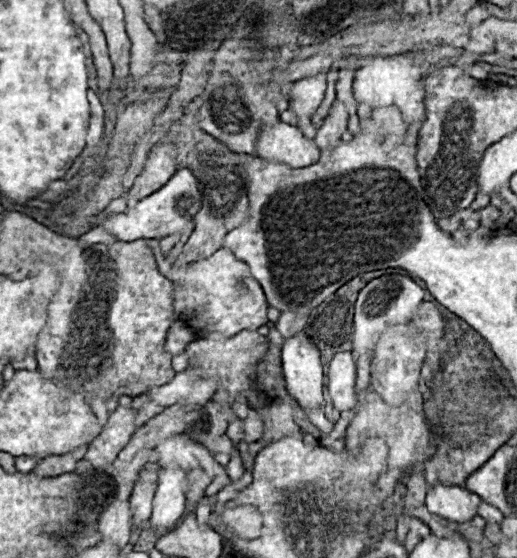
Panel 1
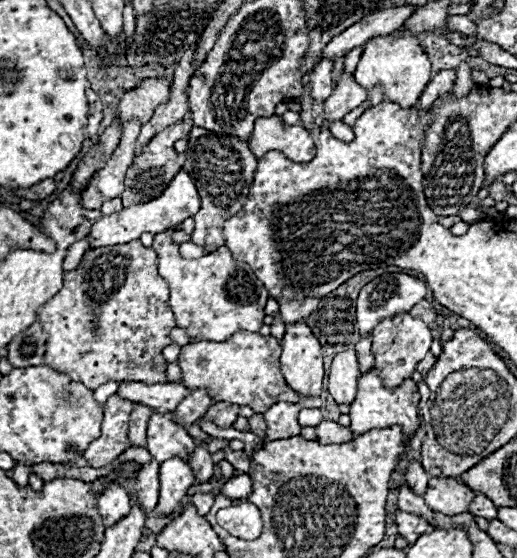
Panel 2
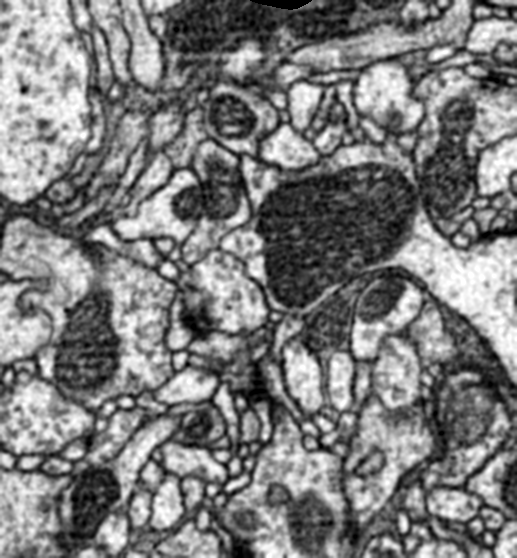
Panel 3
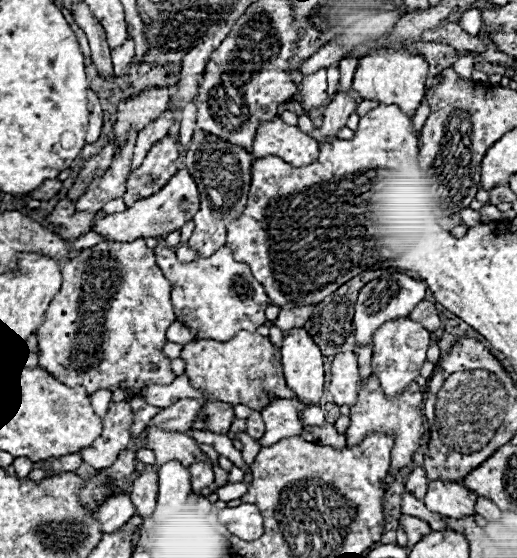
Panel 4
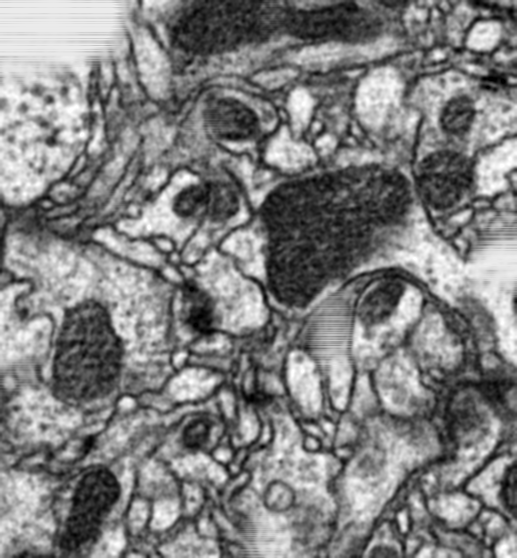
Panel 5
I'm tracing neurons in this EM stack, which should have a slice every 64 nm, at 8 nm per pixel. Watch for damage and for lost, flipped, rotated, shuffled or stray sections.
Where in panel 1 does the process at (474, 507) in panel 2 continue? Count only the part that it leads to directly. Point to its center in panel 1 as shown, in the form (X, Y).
(493, 516)

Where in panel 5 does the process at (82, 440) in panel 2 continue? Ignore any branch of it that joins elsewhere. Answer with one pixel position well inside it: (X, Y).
(33, 417)

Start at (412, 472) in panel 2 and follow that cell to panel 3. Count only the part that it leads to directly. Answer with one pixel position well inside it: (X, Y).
(415, 499)

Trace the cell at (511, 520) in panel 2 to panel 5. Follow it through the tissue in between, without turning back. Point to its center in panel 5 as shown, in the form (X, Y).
(511, 551)

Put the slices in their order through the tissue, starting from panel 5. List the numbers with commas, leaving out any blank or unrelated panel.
5, 3, 1, 4, 2

